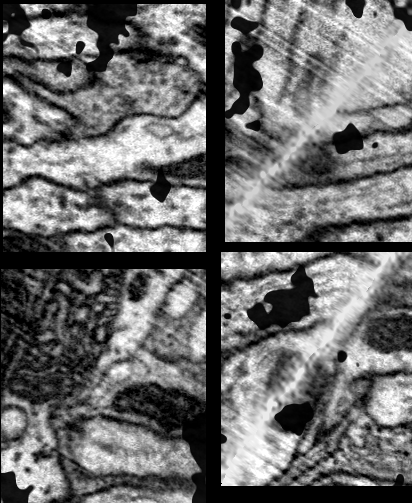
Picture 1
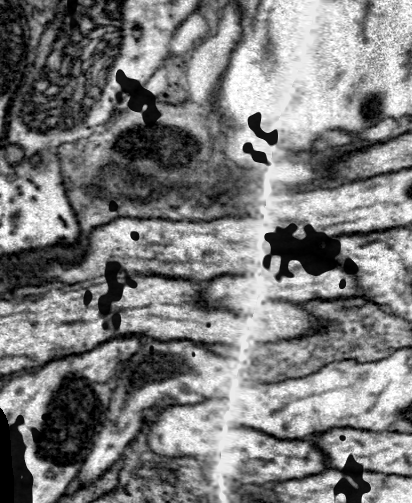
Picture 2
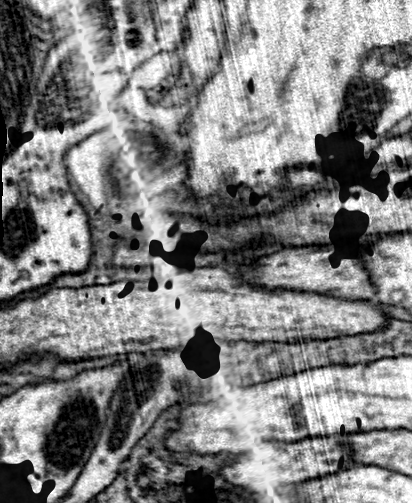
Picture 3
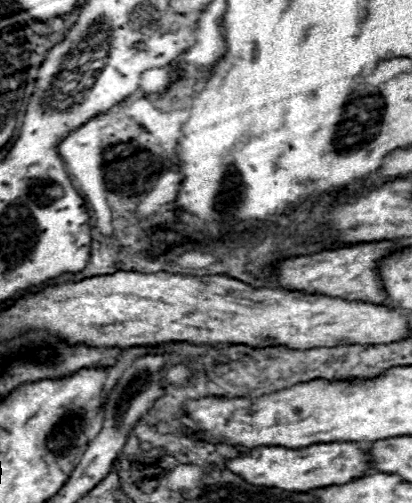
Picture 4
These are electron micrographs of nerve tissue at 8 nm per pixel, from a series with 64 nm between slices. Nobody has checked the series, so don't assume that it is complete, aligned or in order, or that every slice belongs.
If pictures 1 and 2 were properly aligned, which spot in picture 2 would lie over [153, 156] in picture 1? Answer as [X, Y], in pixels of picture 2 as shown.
[353, 402]

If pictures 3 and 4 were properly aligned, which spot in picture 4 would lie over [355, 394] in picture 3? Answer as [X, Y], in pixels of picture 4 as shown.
[358, 402]

